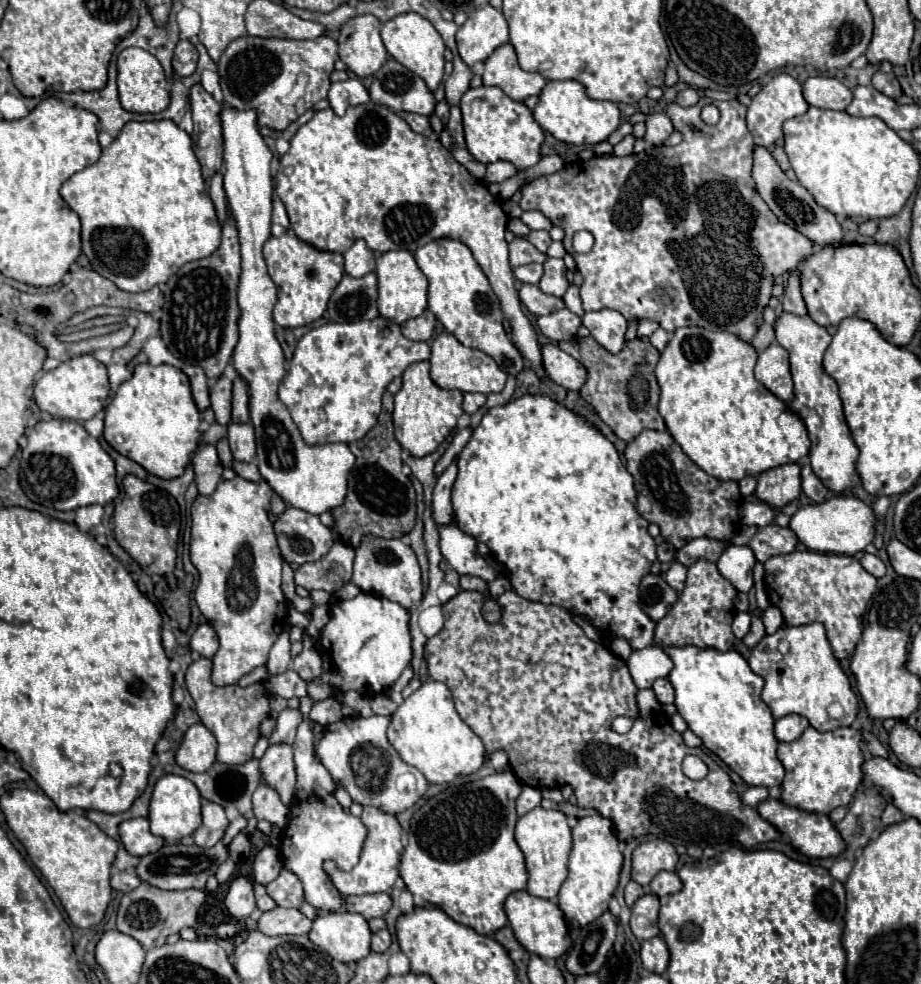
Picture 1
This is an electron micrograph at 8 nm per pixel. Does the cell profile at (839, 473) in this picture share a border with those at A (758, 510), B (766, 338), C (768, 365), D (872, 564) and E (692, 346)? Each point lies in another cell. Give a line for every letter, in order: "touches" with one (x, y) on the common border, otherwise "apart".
A: apart
B: touches (774, 333)
C: touches (789, 369)
D: apart
E: touches (803, 425)

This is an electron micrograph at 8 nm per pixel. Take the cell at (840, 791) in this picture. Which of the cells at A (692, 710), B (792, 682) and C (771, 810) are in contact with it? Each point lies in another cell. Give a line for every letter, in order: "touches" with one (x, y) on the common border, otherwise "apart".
A: touches (781, 765)
B: touches (830, 729)
C: touches (799, 809)

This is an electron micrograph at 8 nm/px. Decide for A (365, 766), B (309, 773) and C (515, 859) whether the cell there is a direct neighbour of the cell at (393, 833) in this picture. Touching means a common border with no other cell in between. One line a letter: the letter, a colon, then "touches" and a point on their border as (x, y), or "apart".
A: touches (379, 809)
B: touches (341, 868)
C: touches (401, 854)

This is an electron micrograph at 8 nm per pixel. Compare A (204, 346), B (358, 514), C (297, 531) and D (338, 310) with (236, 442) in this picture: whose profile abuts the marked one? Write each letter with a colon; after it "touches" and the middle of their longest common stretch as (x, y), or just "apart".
A: apart
B: apart
C: apart
D: apart

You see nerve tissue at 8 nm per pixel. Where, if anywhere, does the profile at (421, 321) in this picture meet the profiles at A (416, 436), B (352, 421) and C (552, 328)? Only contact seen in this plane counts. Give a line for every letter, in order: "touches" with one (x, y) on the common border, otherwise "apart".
A: apart
B: touches (411, 339)
C: apart

